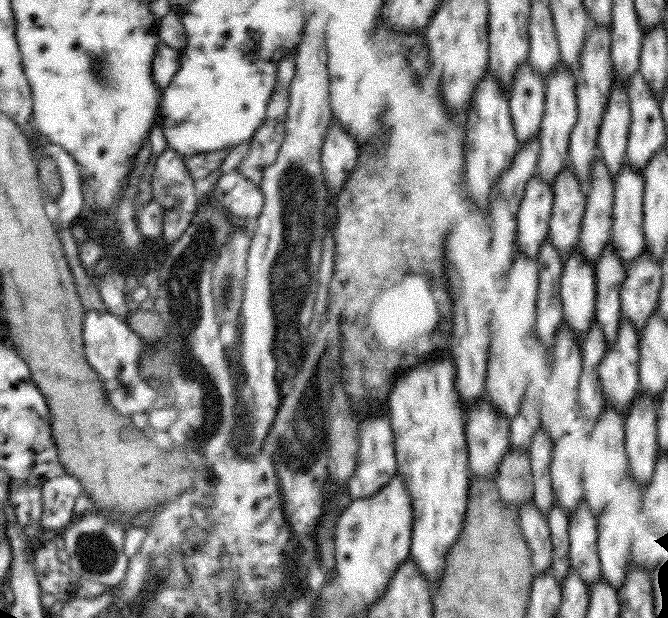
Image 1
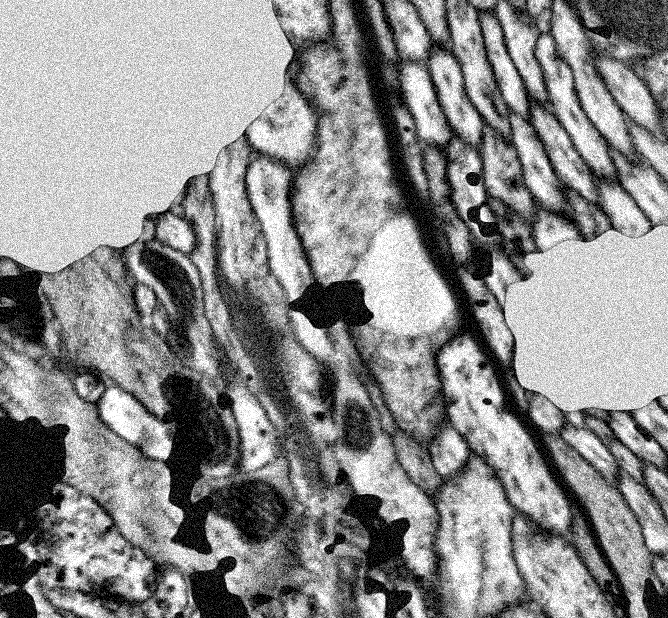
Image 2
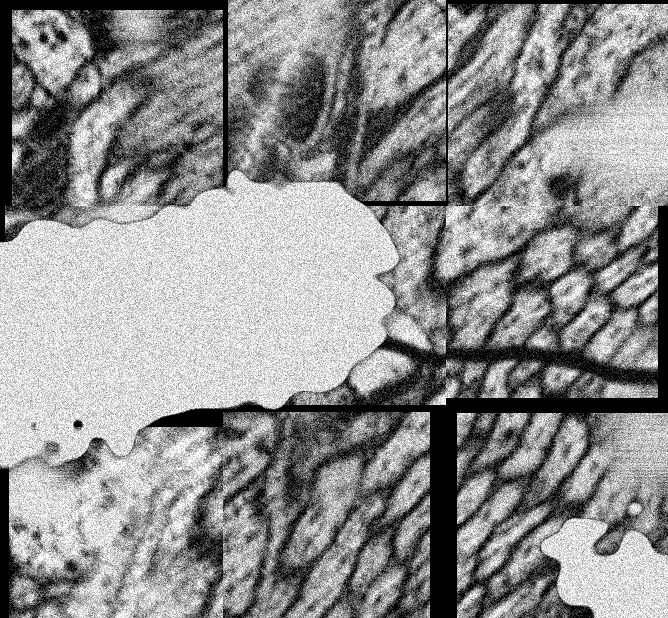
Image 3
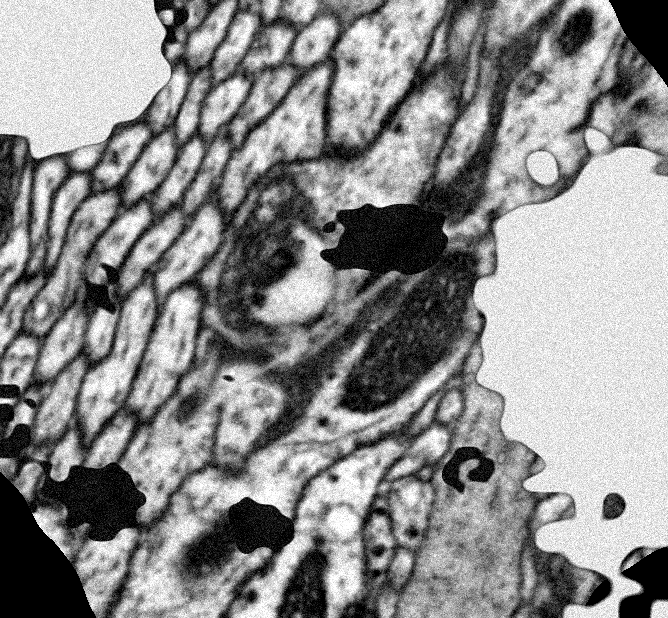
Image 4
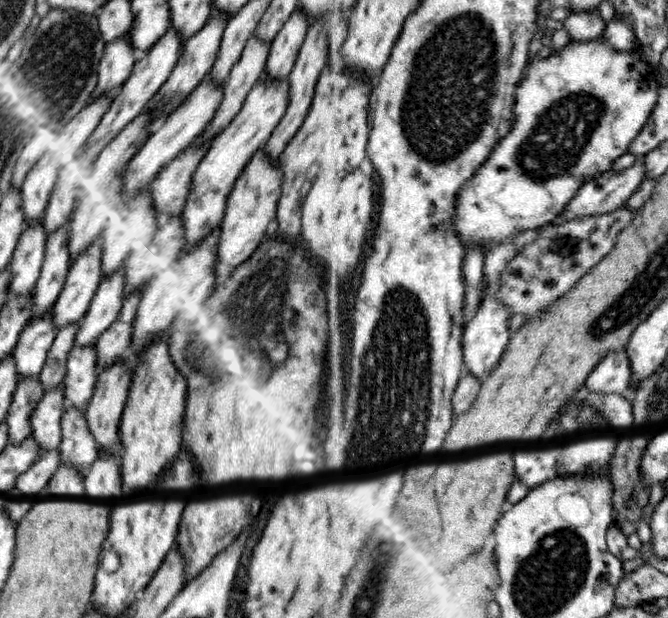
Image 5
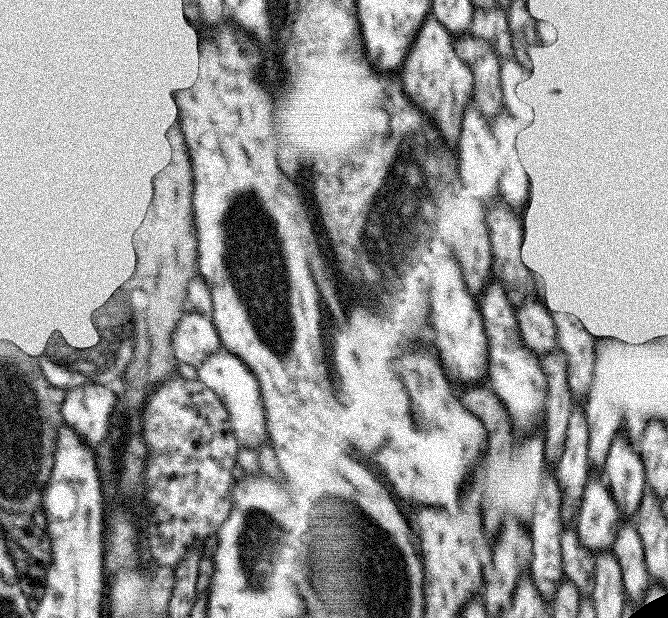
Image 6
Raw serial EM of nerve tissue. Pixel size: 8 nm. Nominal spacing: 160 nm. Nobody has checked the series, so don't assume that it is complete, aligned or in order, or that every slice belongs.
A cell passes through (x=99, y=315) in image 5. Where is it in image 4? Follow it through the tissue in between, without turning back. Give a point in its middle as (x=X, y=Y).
(x=189, y=156)

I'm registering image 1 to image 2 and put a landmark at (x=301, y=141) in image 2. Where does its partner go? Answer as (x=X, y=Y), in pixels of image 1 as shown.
(x=374, y=161)

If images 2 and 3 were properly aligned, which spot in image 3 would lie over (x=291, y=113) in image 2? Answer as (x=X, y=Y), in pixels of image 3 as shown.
(x=235, y=475)

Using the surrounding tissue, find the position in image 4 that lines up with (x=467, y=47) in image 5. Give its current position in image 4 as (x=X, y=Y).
(x=190, y=588)

